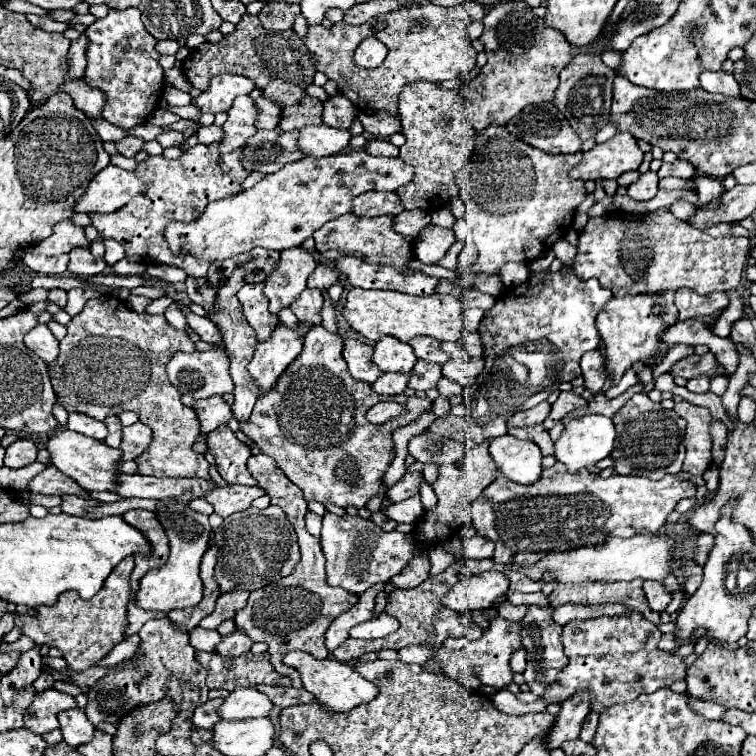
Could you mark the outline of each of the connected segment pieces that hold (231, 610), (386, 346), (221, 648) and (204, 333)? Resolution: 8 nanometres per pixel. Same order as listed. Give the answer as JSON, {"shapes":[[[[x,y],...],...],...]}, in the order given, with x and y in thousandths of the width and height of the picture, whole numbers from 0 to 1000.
{"shapes":[[[[308,780],[308,783],[292,786],[284,799],[284,807],[274,817],[269,817],[263,823],[263,828],[274,831],[274,833],[287,833],[292,823],[308,817],[313,812],[313,807],[324,804],[327,791],[329,791],[329,783],[324,783],[324,780]]],[[[507,444],[496,455],[493,479],[507,492],[544,492],[552,474],[546,468],[546,460],[538,452],[530,452],[520,444]]],[[[308,836],[303,841],[298,841],[292,847],[292,852],[287,852],[284,862],[292,865],[292,868],[319,868],[324,862],[329,862],[335,854],[335,849],[321,839],[321,836]]],[[[247,413],[245,421],[247,421],[247,429],[266,444],[266,450],[290,455],[290,450],[292,450],[292,439],[290,439],[290,434],[287,434],[276,421],[261,418],[261,415],[255,415],[255,413]]]]}

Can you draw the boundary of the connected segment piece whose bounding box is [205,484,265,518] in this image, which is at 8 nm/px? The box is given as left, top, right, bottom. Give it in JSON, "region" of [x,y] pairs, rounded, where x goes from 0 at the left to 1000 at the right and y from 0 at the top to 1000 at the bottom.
{"region":[[[287,643],[282,651],[276,651],[276,656],[271,656],[271,661],[284,672],[284,680],[290,680],[292,685],[306,683],[308,677],[319,677],[327,675],[332,669],[332,664],[343,656],[348,656],[351,651],[340,643]]]}

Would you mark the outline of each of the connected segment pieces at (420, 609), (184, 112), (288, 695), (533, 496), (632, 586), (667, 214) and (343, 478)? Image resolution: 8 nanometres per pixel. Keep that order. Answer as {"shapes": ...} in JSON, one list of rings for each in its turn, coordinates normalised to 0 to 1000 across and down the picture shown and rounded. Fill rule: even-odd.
{"shapes":[[[[602,741],[589,757],[581,762],[565,765],[560,772],[544,778],[544,780],[520,780],[512,791],[509,810],[515,815],[522,815],[528,820],[528,833],[499,847],[472,847],[472,844],[459,844],[446,860],[440,860],[440,868],[451,876],[470,876],[475,868],[488,865],[488,862],[501,862],[509,857],[517,860],[530,860],[536,854],[567,854],[567,857],[581,857],[591,844],[604,844],[612,841],[615,836],[615,820],[610,817],[607,810],[599,810],[583,799],[583,791],[602,775],[607,767],[622,763],[623,759],[614,747],[614,741]]],[[[253,138],[253,140],[242,140],[242,143],[226,143],[226,140],[221,140],[221,143],[229,146],[229,148],[234,148],[239,156],[250,156],[250,159],[263,159],[263,153],[269,151],[266,143],[258,140],[258,138]]],[[[340,905],[340,913],[345,913],[348,918],[353,918],[364,934],[380,937],[380,934],[390,934],[390,931],[411,931],[419,929],[419,923],[406,915],[403,910],[388,910],[388,907],[351,907],[351,905]]],[[[737,611],[731,619],[718,622],[718,630],[710,640],[689,643],[679,640],[657,622],[655,635],[624,667],[624,693],[634,709],[642,709],[655,717],[652,743],[694,751],[710,746],[726,730],[747,730],[779,720],[798,720],[803,712],[811,709],[832,712],[843,704],[869,704],[882,690],[882,683],[893,675],[893,667],[901,659],[917,659],[919,651],[922,643],[914,635],[901,635],[890,627],[880,627],[874,635],[821,627],[795,632],[792,627],[782,627],[779,622],[753,627],[750,619],[742,611]]],[[[774,767],[771,772],[734,772],[731,783],[726,786],[726,799],[731,804],[742,799],[824,799],[829,804],[837,804],[848,810],[853,817],[858,817],[864,825],[874,825],[872,812],[864,810],[853,794],[851,783],[851,767],[835,767],[835,770],[790,770],[790,767]]],[[[885,272],[856,283],[808,280],[779,288],[766,310],[766,333],[758,357],[769,368],[792,368],[813,394],[829,389],[874,389],[914,381],[922,389],[975,384],[993,333],[993,317],[983,312],[940,315],[930,304],[896,291]]],[[[414,431],[401,450],[401,466],[382,481],[382,487],[372,495],[372,503],[366,505],[366,513],[361,519],[345,524],[337,532],[335,550],[329,558],[319,561],[319,571],[327,574],[343,593],[345,601],[353,601],[364,606],[366,616],[377,624],[377,630],[401,648],[406,661],[419,661],[427,667],[443,667],[451,672],[483,672],[485,664],[499,656],[507,630],[522,606],[522,587],[520,587],[520,571],[546,561],[560,545],[570,542],[567,526],[552,526],[552,524],[504,524],[499,521],[491,508],[467,503],[459,492],[459,479],[454,474],[454,447],[446,442],[433,439],[427,431]],[[504,529],[520,529],[520,532],[536,532],[538,548],[528,550],[522,556],[515,556],[507,563],[496,563],[483,556],[483,537],[493,537]]]]}

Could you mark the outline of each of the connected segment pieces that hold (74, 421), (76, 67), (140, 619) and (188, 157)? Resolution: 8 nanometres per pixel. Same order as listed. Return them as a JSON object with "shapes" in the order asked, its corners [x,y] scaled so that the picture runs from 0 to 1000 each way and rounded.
{"shapes":[[[[94,545],[91,548],[91,561],[89,561],[91,569],[99,569],[104,574],[112,574],[112,577],[120,577],[120,579],[128,579],[128,582],[139,582],[142,577],[142,563],[120,550],[112,550],[107,545]]],[[[110,42],[102,53],[94,56],[94,63],[91,63],[91,95],[94,95],[94,103],[107,103],[110,101],[110,93],[112,93],[112,66],[115,66],[115,45]]],[[[173,794],[173,796],[171,796],[171,841],[173,841],[173,839],[181,839],[194,820],[200,820],[200,817],[213,817],[213,815],[218,815],[218,812],[216,812],[216,810],[194,810],[194,807],[187,807],[187,804],[181,804],[181,802],[176,799],[176,794]]],[[[261,190],[242,201],[234,212],[221,212],[216,206],[197,206],[192,214],[181,217],[181,235],[188,239],[187,253],[171,270],[147,283],[120,283],[123,299],[136,315],[152,315],[163,323],[165,336],[208,344],[213,349],[231,352],[245,357],[250,365],[269,368],[276,357],[274,344],[258,341],[250,333],[231,339],[216,312],[224,294],[258,294],[271,272],[290,262],[306,262],[321,251],[321,238],[329,233],[329,225],[321,220],[321,198],[306,204],[292,204],[290,190]]]]}

